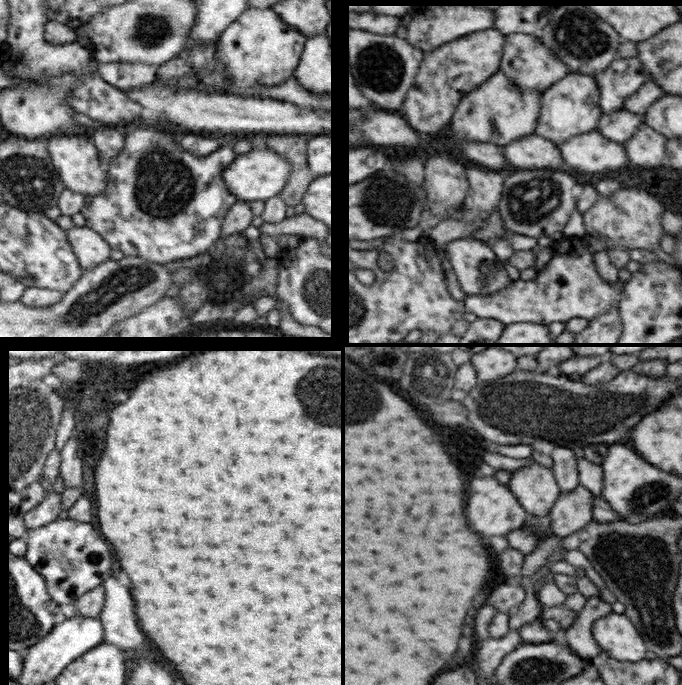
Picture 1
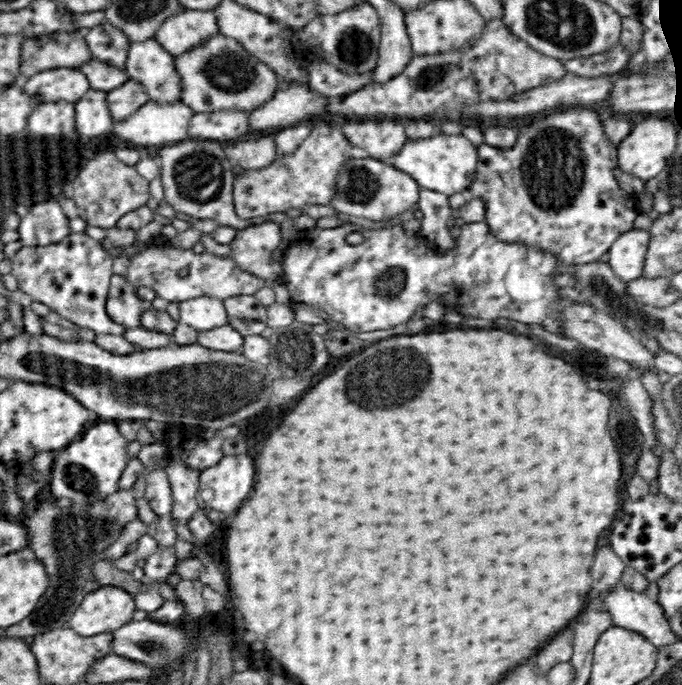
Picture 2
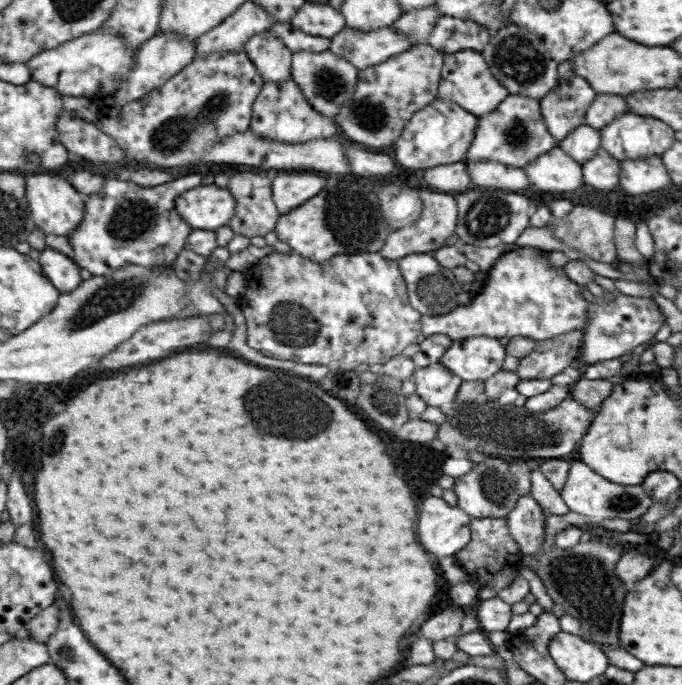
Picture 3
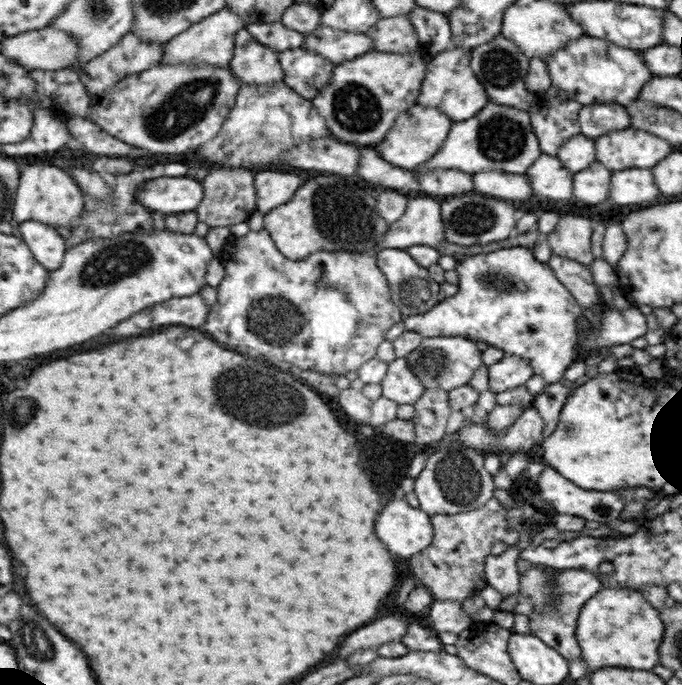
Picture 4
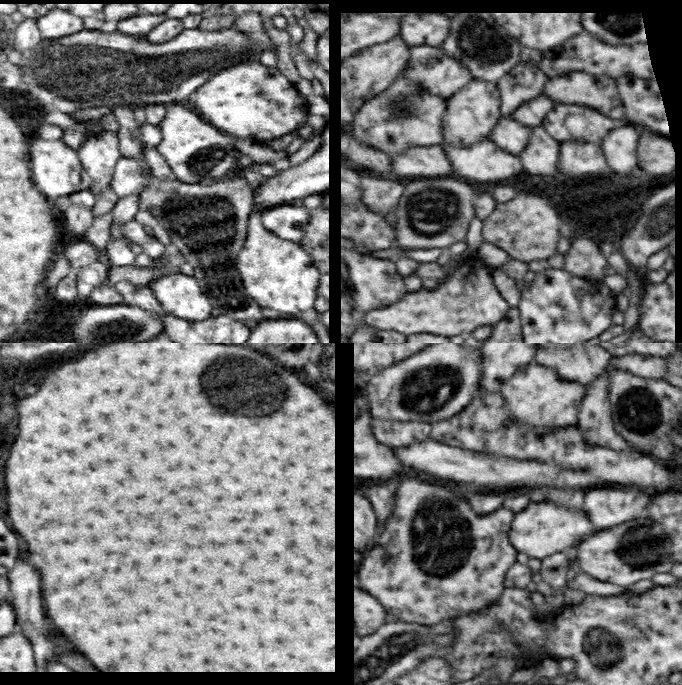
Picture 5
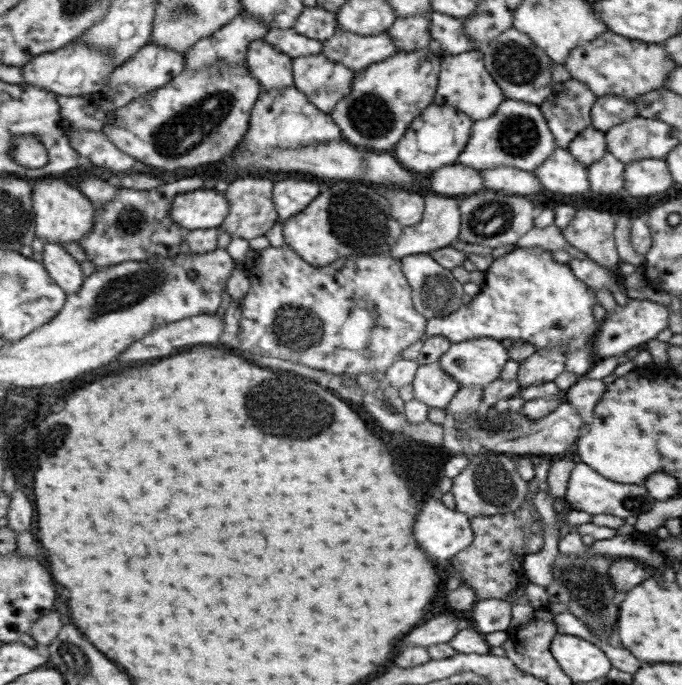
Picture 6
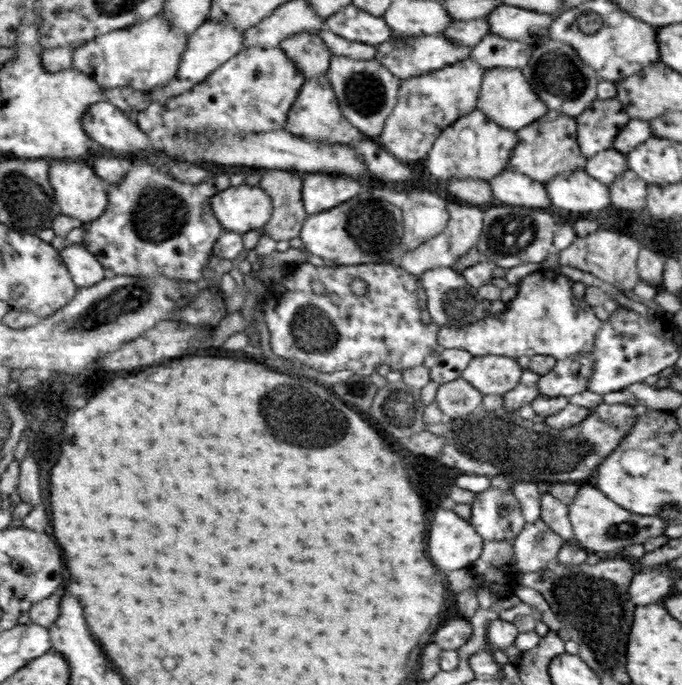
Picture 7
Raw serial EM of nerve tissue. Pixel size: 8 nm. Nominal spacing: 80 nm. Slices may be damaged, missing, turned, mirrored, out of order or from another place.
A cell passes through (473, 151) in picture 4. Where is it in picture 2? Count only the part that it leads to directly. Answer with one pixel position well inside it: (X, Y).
(146, 65)

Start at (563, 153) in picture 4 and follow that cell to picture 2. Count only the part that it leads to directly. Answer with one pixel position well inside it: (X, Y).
(122, 102)

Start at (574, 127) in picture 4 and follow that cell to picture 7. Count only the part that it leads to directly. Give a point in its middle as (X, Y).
(598, 128)

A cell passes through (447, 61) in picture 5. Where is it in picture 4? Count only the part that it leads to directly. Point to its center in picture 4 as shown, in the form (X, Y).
(451, 85)

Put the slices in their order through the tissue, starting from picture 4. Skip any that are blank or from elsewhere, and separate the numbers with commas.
4, 6, 3, 7, 1, 5, 2

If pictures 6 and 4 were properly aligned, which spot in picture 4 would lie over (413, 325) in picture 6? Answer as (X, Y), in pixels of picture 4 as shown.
(386, 320)

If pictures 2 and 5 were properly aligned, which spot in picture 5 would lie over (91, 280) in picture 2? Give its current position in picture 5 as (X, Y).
(536, 315)

